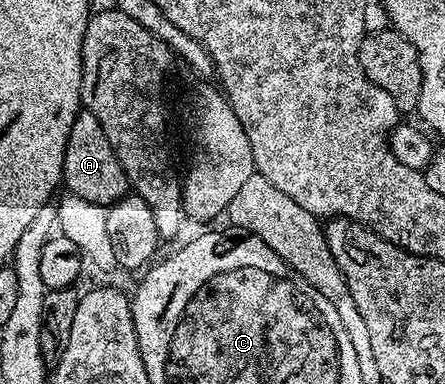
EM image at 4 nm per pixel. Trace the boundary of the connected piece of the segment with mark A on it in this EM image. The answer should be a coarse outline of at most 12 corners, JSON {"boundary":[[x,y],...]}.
{"boundary":[[79,111],[64,150],[67,193],[103,206],[128,181],[104,130]]}

